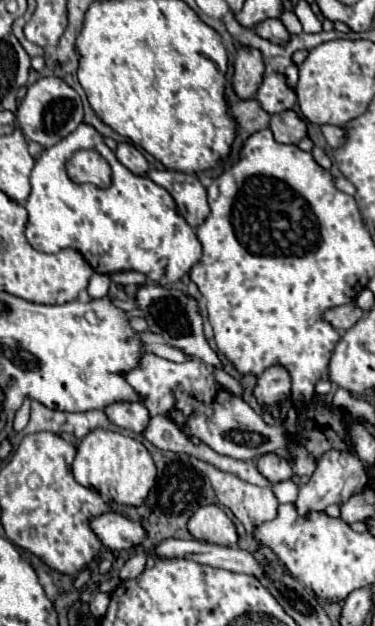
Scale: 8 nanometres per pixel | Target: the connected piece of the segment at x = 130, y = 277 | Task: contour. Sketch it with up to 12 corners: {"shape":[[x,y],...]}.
{"shape":[[138,271],[112,273],[120,285],[144,285],[146,277]]}

